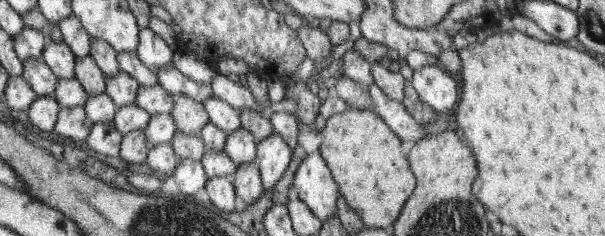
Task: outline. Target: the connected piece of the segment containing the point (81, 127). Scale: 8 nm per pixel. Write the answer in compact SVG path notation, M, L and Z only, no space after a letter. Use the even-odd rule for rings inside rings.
M62 107L58 112L54 130L60 140L69 142L74 139L79 143L80 140L87 138L93 125L94 122L89 120L84 107Z

